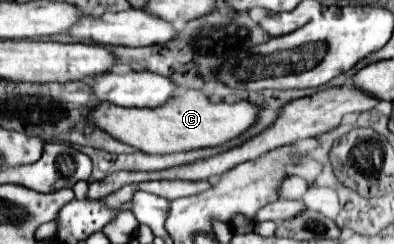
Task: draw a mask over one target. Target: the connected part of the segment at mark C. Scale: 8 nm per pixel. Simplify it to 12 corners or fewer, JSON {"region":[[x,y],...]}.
{"region":[[184,91],[160,109],[96,107],[142,153],[224,145],[260,117],[250,101]]}

